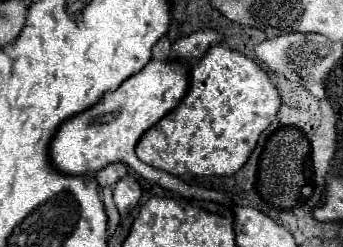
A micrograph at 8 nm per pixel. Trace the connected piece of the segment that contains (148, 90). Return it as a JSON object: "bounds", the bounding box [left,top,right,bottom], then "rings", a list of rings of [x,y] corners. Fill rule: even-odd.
{"bounds":[50,60,234,208],"rings":[[[150,60],[138,74],[124,80],[116,92],[108,92],[100,104],[92,106],[82,114],[72,116],[58,128],[54,140],[50,142],[52,164],[64,174],[84,176],[84,174],[96,174],[98,170],[102,170],[112,162],[124,162],[126,166],[134,168],[140,176],[144,176],[148,182],[160,184],[184,198],[212,200],[228,204],[232,208],[234,206],[232,200],[222,192],[208,190],[202,186],[188,186],[180,178],[156,170],[138,160],[136,156],[136,144],[142,138],[142,134],[180,104],[180,100],[188,92],[188,86],[190,86],[190,68],[182,60]]]}

